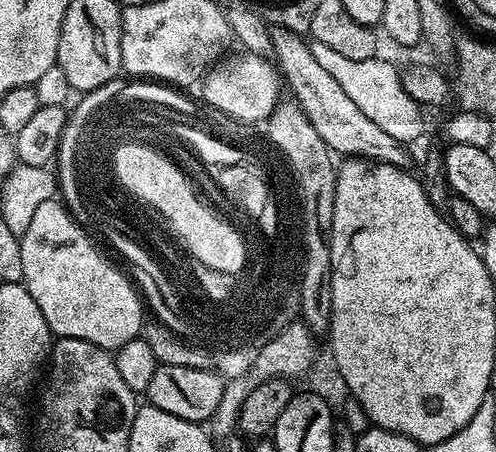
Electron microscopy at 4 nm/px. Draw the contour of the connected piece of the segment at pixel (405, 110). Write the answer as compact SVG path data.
M311 41L309 46L313 59L317 59L317 63L321 63L321 67L325 67L329 75L333 75L333 79L337 79L337 84L345 90L345 95L349 95L349 99L353 99L357 108L366 117L373 119L373 123L377 123L381 131L393 135L393 139L400 143L412 143L411 141L422 135L424 110L418 101L411 98L409 91L405 91L400 72L394 64L381 62L375 56L364 61L345 59L345 55L340 55L330 47L325 47L325 43L316 41Z

